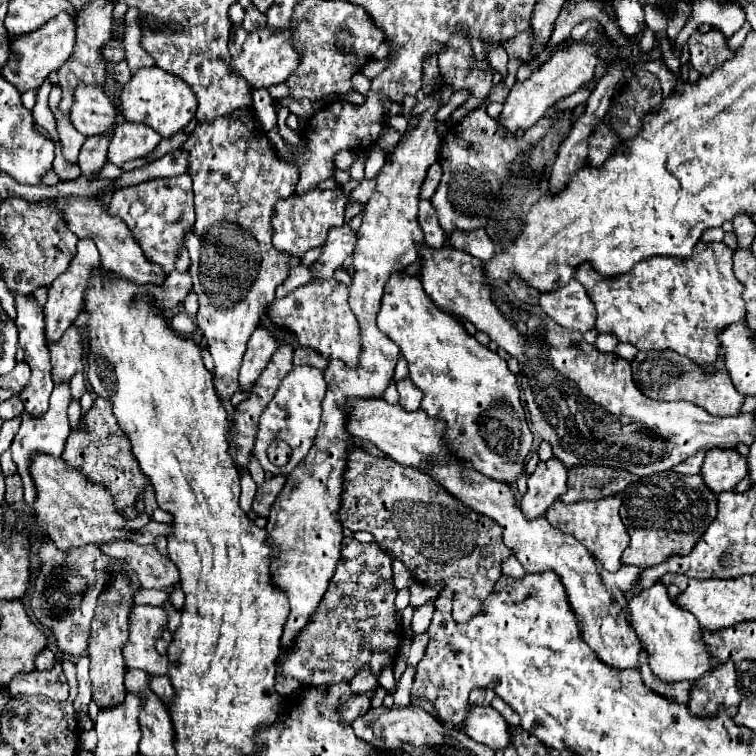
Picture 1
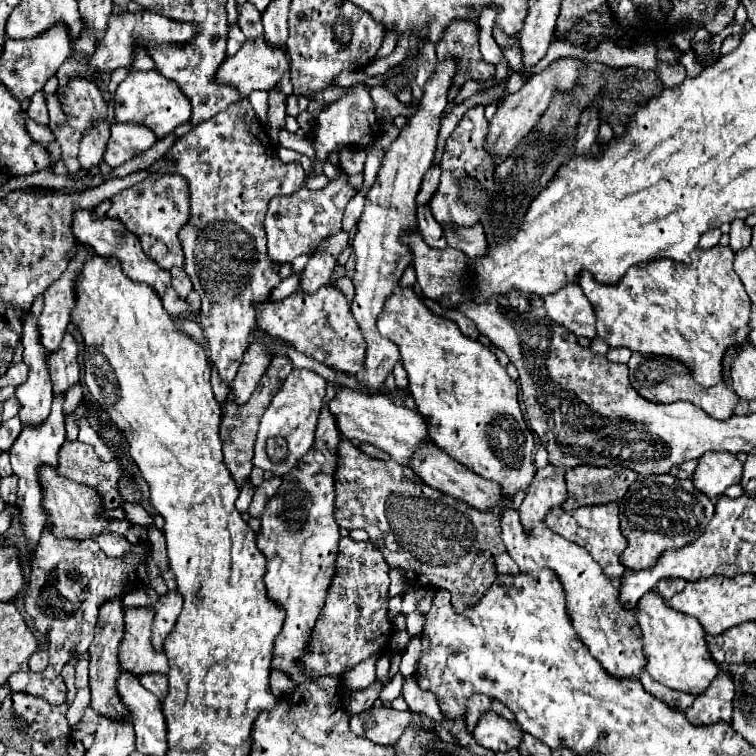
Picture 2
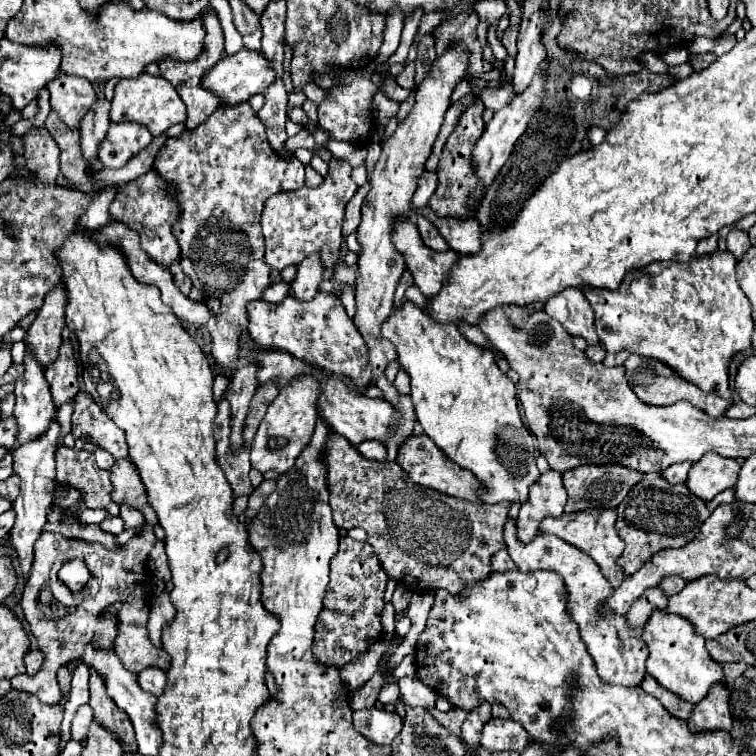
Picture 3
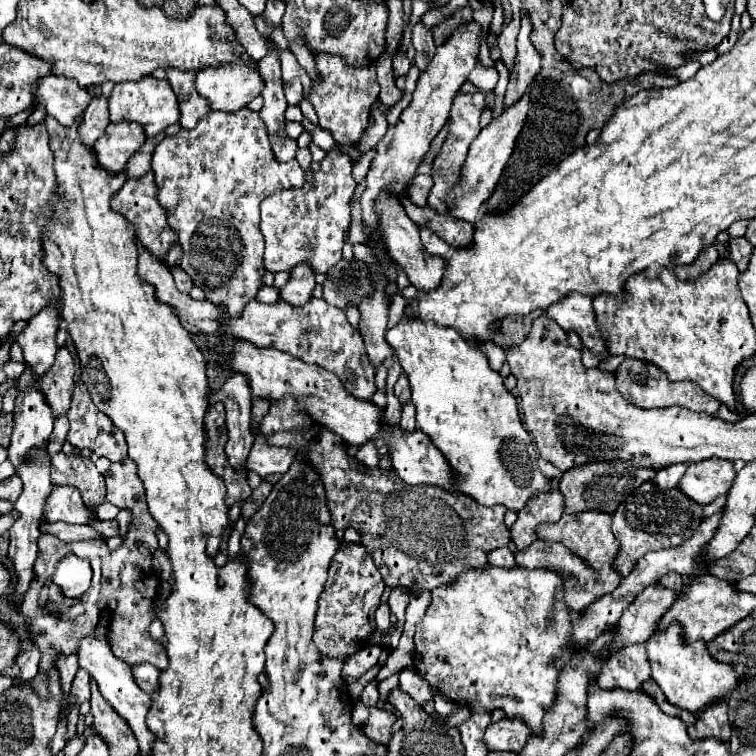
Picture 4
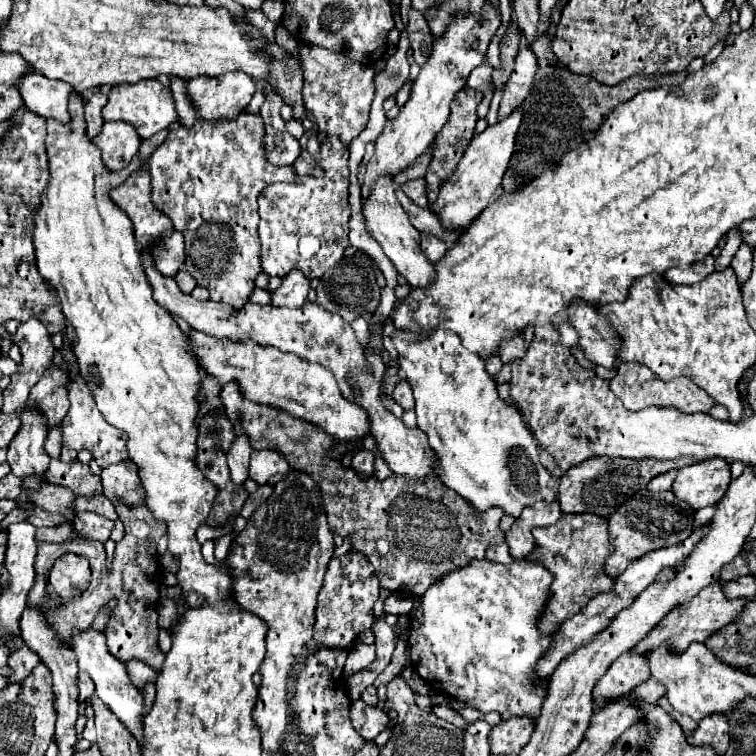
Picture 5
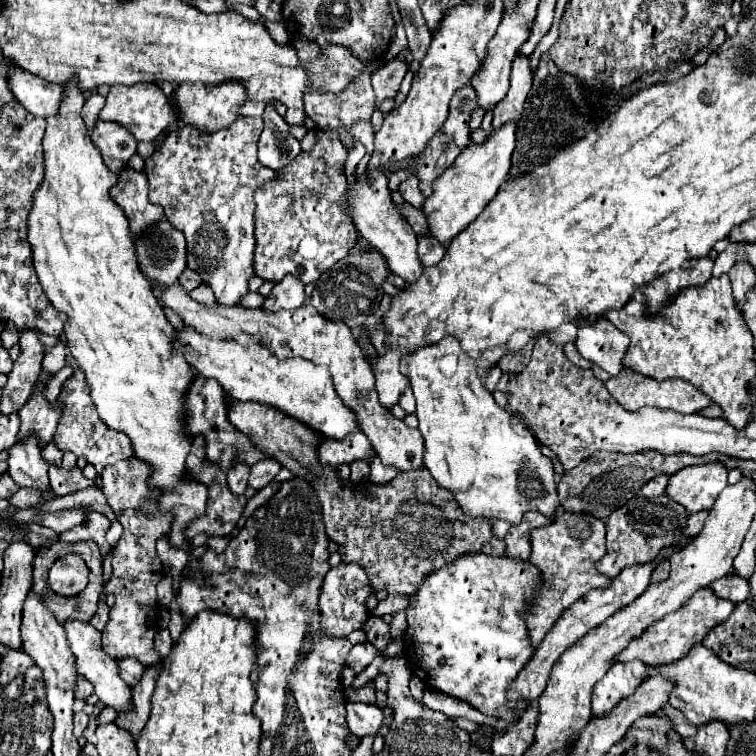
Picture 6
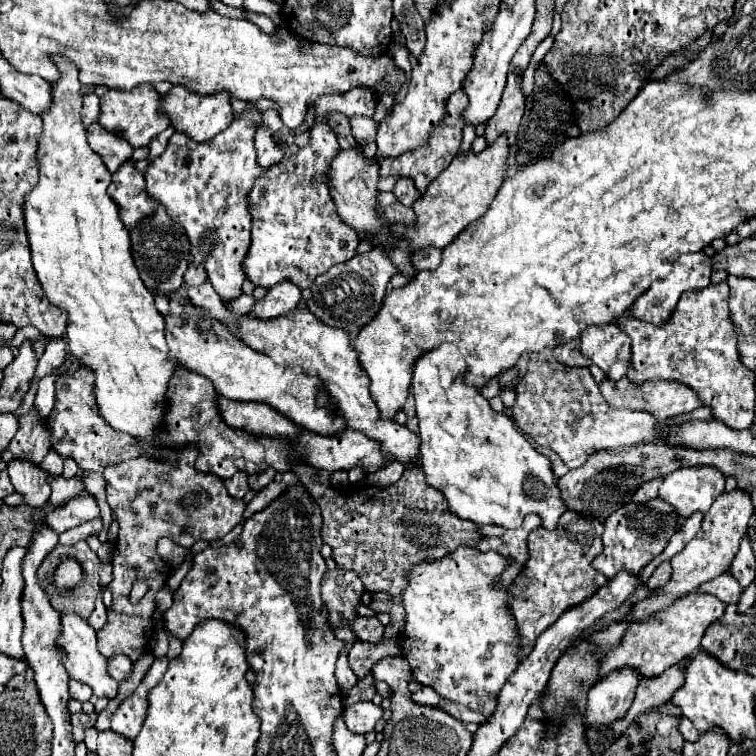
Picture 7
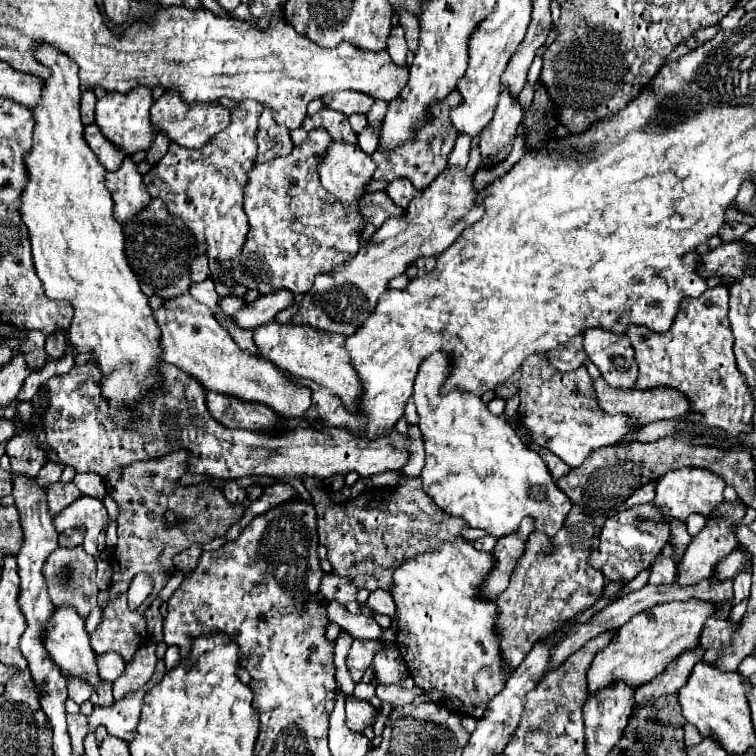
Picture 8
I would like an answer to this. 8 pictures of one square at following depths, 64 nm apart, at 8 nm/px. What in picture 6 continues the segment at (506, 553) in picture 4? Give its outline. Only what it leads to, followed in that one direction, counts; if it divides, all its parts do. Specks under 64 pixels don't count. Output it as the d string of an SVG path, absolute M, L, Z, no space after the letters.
M494 537L484 548L482 552L488 556L505 556L506 545L503 539Z

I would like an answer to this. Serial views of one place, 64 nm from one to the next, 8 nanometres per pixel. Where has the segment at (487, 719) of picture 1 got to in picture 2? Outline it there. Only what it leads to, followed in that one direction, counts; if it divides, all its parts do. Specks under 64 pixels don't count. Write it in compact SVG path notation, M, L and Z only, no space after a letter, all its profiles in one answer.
M488 710L488 712L482 712L476 728L472 730L472 736L480 746L492 752L502 752L502 750L518 748L522 730L518 724L512 724L502 716L498 716L496 712Z

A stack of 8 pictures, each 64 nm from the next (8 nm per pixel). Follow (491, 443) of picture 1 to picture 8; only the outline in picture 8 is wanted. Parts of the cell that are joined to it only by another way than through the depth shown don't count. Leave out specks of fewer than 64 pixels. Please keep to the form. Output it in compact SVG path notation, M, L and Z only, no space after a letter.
M434 352L422 364L414 380L414 404L420 416L420 430L424 438L426 450L426 466L422 468L422 486L424 490L444 508L444 512L464 518L472 528L484 528L488 534L500 538L504 534L512 534L518 530L520 520L524 516L532 516L536 520L536 530L554 536L564 522L564 516L570 512L572 502L568 496L556 486L554 478L542 456L524 444L520 434L502 418L494 416L480 396L472 392L464 392L460 388L442 394L442 386L452 372L452 360L448 352Z

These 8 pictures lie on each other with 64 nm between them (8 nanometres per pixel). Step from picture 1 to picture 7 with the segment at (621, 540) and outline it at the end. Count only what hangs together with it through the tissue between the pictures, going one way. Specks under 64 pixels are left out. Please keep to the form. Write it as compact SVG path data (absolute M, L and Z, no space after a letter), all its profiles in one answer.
M566 510L560 516L556 530L538 528L532 530L528 536L530 558L520 574L514 580L510 608L512 616L518 622L520 636L522 636L522 658L532 652L536 638L556 622L564 608L572 608L574 604L582 604L596 592L596 588L604 586L608 578L602 572L592 568L592 560L602 552L602 532L604 526L597 518L584 516L572 510Z

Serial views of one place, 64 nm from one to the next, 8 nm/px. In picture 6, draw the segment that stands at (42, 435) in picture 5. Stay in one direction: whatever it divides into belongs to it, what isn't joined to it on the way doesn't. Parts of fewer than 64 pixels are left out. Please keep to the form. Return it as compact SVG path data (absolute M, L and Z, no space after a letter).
M30 434L22 440L18 440L10 450L8 450L8 474L16 480L18 486L28 486L28 488L40 488L48 490L48 462L42 458L42 448L40 440L36 434Z

